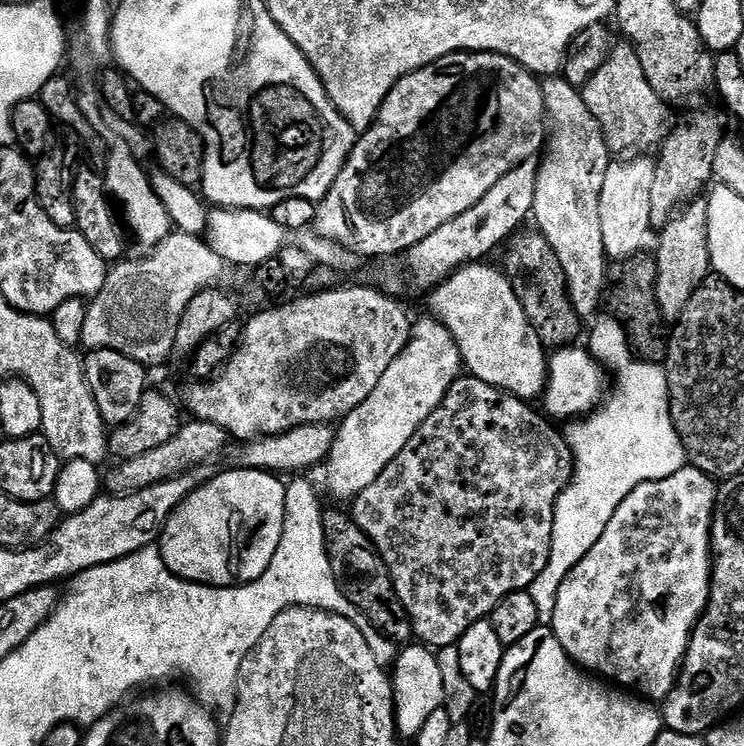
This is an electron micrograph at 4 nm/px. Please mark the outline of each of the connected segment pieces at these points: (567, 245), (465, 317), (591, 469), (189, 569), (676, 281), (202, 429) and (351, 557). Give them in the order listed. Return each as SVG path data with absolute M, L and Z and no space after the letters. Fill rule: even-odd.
M562 76L545 77L541 83L545 117L550 135L546 142L539 174L537 175L532 220L537 231L543 233L550 246L553 246L558 260L562 263L567 280L568 296L575 312L581 318L595 317L600 304L603 305L607 291L608 259L605 243L602 241L601 194L606 173L612 163L612 151L605 142L605 136L598 126L598 120L591 114L583 93Z
M486 262L464 265L444 283L434 287L429 296L429 313L450 330L459 348L461 363L469 375L478 377L480 381L489 382L495 388L500 388L503 392L517 396L525 402L535 401L535 396L537 399L543 393L544 385L548 382L549 357L544 345L540 343L538 334L530 326L526 310L522 310L522 302L514 294L503 271L497 267L490 267Z
M610 314L605 315L605 320L597 319L592 333L588 336L586 347L595 360L600 361L609 373L616 375L616 393L609 395L590 416L577 419L569 423L566 428L566 439L572 451L572 481L566 490L556 500L554 510L554 530L552 531L552 549L550 558L546 562L546 570L538 574L530 589L535 604L538 605L538 614L541 621L551 621L554 614L554 602L558 602L558 590L562 582L586 558L586 554L602 538L602 530L614 518L614 510L622 506L622 502L638 486L646 482L654 482L662 478L670 478L678 470L686 466L684 447L678 438L678 430L670 414L668 401L668 374L659 364L648 364L640 359L632 350L632 344L624 333L623 326Z
M235 467L229 472L217 471L170 514L158 547L175 576L193 584L235 588L237 584L254 582L270 566L278 542L282 542L285 481L279 475L259 472L257 468Z
M697 198L691 204L680 209L664 225L659 233L660 245L654 248L658 278L656 279L656 297L660 307L660 319L675 322L680 319L686 302L694 298L694 290L712 272L712 259L708 245L708 206L703 199Z
M195 418L181 423L178 434L158 446L158 450L146 450L146 454L138 454L134 458L117 463L117 468L105 471L102 476L102 488L109 496L129 496L138 494L138 490L146 490L163 480L172 480L182 476L194 468L207 465L227 444L230 437L222 426L214 426L214 422L206 422Z
M330 507L325 511L322 518L322 530L326 542L326 554L330 558L330 570L338 582L342 594L368 619L370 626L374 626L374 630L378 630L387 640L393 640L398 646L407 645L414 636L412 619L406 614L406 610L394 590L386 562L380 557L379 550L370 542L368 535L352 521L352 517L347 511L339 512L338 509L331 509Z

